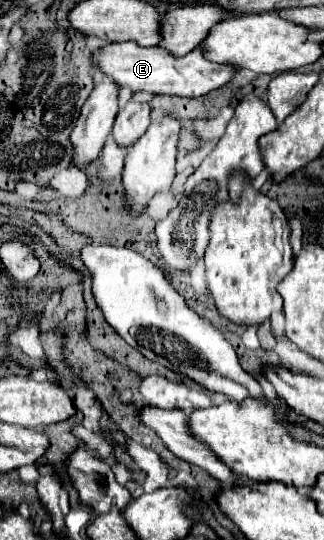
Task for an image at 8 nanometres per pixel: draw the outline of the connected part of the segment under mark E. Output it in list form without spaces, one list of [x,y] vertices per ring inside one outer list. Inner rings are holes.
[[[134,41],[112,43],[100,49],[98,69],[110,75],[120,87],[130,87],[132,91],[150,91],[156,95],[180,95],[180,97],[202,97],[222,85],[230,83],[236,69],[228,63],[212,63],[204,57],[202,47],[186,53],[184,57],[174,57],[164,47],[140,47]]]

